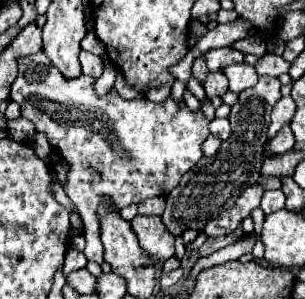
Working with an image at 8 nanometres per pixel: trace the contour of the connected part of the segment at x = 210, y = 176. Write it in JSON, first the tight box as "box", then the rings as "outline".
{"box":[161,77,281,237],"outline":[[[259,77],[257,85],[245,89],[239,95],[239,101],[231,107],[229,121],[231,121],[231,137],[225,141],[213,157],[201,157],[195,169],[191,169],[185,177],[181,177],[179,185],[165,197],[165,211],[161,215],[165,229],[179,237],[185,229],[203,231],[207,221],[217,217],[221,211],[227,211],[235,205],[237,197],[249,187],[255,185],[261,171],[261,153],[267,139],[269,115],[273,105],[281,99],[279,93],[279,79],[277,77]]]}

